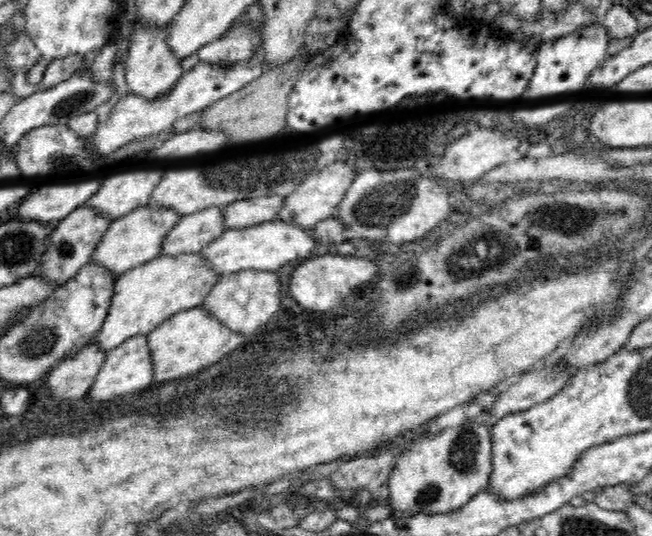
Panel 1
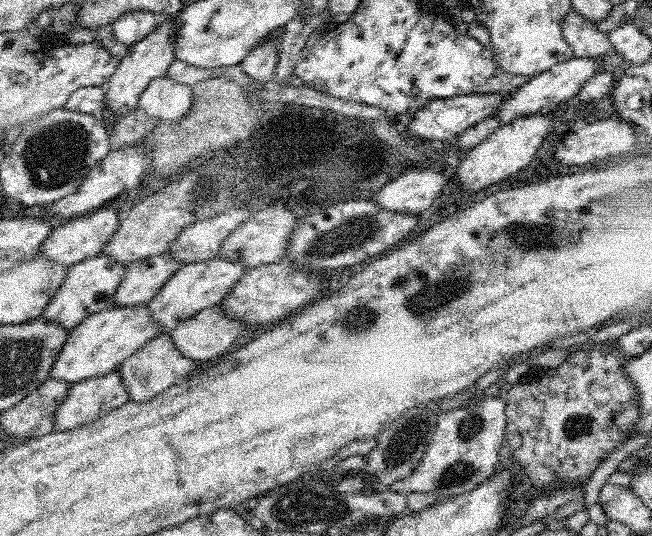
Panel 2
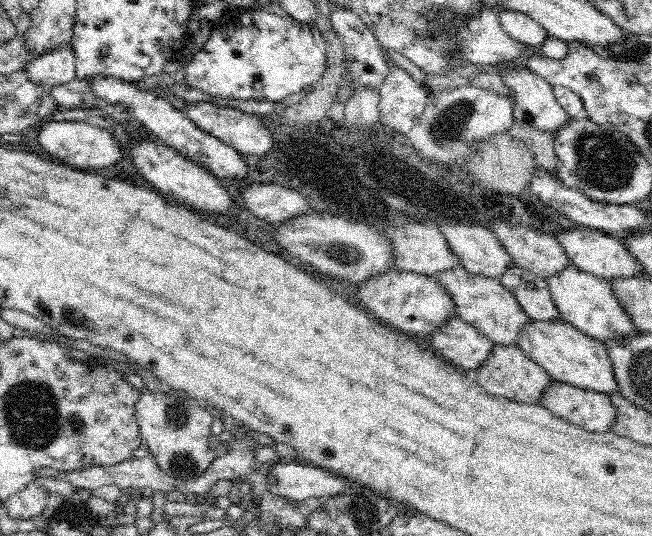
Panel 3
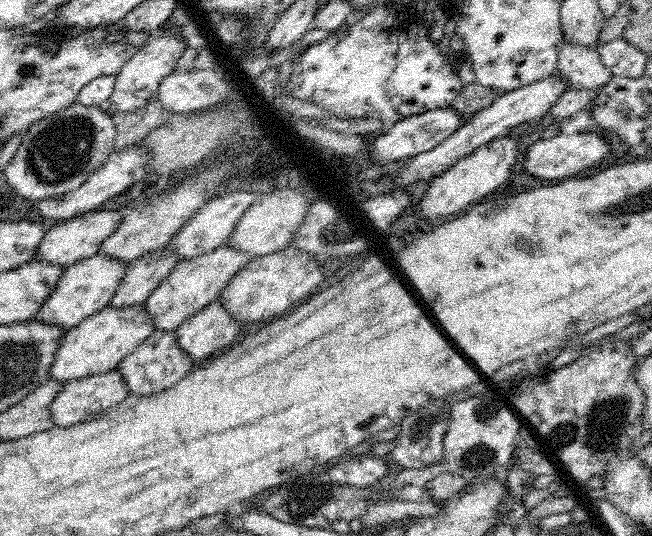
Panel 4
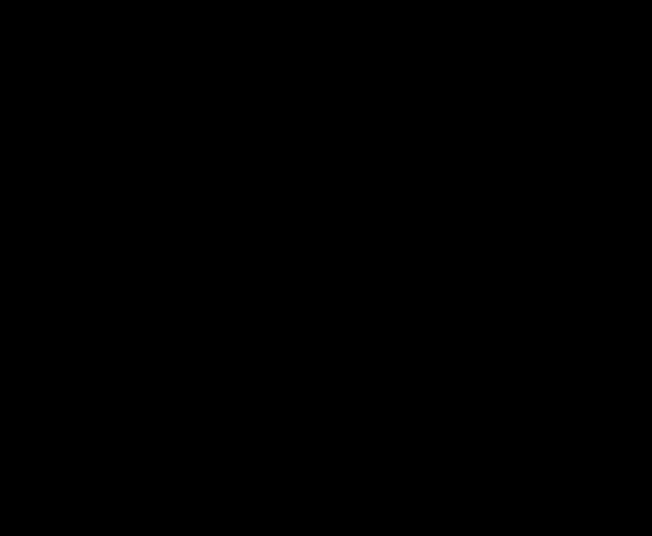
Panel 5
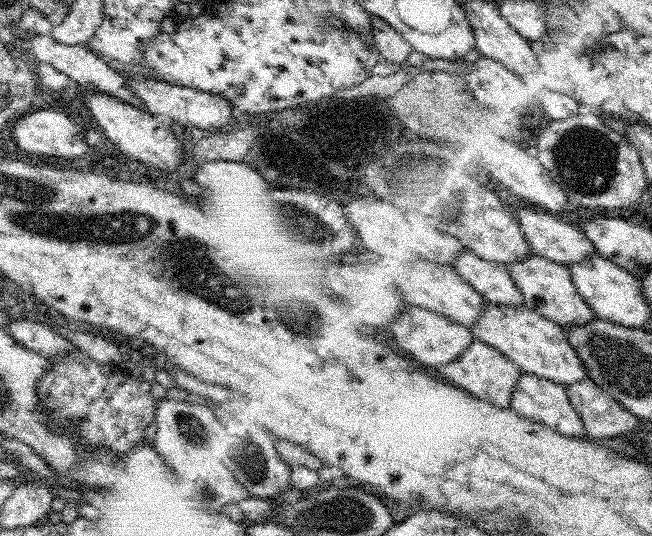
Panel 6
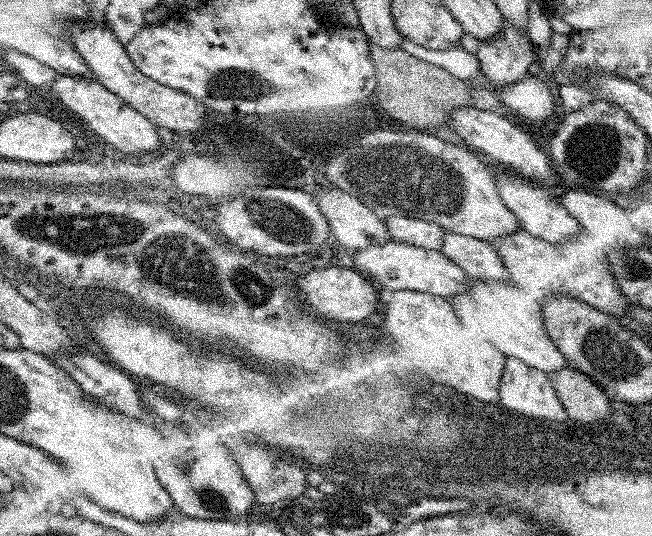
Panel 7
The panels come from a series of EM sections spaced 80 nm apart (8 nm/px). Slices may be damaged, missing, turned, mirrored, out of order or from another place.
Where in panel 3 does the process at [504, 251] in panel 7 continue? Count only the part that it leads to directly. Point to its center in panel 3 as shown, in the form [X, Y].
[586, 302]

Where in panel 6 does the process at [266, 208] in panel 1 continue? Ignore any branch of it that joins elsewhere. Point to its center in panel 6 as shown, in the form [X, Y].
[432, 245]

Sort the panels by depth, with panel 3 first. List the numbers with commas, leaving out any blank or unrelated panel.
3, 4, 2, 6, 7, 1

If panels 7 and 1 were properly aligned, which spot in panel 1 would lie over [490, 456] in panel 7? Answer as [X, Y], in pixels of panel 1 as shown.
[155, 444]

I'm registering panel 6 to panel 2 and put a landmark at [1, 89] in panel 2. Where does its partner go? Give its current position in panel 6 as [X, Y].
[644, 96]

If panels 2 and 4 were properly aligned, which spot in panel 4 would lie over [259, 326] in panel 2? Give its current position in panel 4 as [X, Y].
[271, 317]

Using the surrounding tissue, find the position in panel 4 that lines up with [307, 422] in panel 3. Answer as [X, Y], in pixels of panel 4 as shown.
[356, 413]

